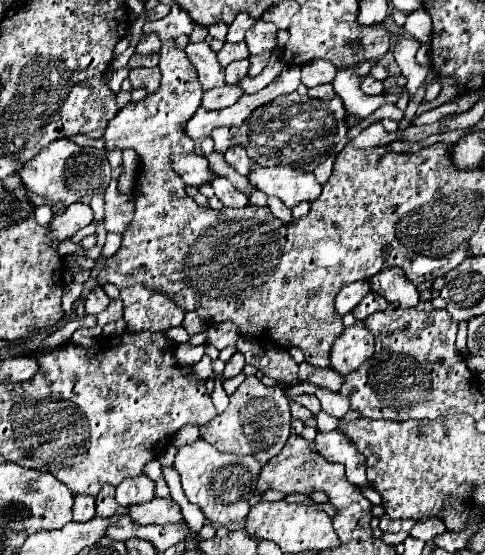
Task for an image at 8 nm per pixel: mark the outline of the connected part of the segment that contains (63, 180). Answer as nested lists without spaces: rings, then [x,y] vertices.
[[[62,138],[42,148],[30,162],[22,166],[22,170],[18,170],[18,174],[28,190],[52,202],[72,204],[72,202],[90,202],[94,196],[106,192],[106,186],[110,182],[110,164],[102,150],[84,148],[68,138]]]

